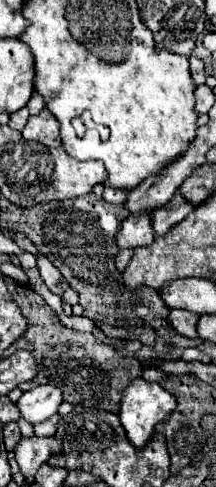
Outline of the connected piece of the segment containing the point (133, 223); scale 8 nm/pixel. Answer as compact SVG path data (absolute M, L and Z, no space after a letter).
M148 214L140 216L128 216L122 222L120 232L116 234L116 244L118 248L140 248L140 246L150 246L154 242L154 230L150 224Z

